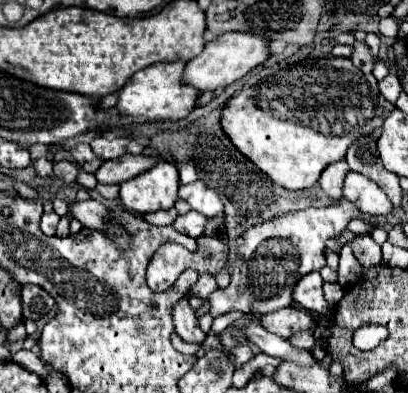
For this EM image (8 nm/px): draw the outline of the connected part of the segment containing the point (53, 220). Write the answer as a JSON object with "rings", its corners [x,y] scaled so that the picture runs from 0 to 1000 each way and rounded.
{"rings":[[[110,542],[100,552],[100,588],[120,603],[135,598],[135,583],[140,583],[140,567],[145,567],[145,547],[140,542]]]}

